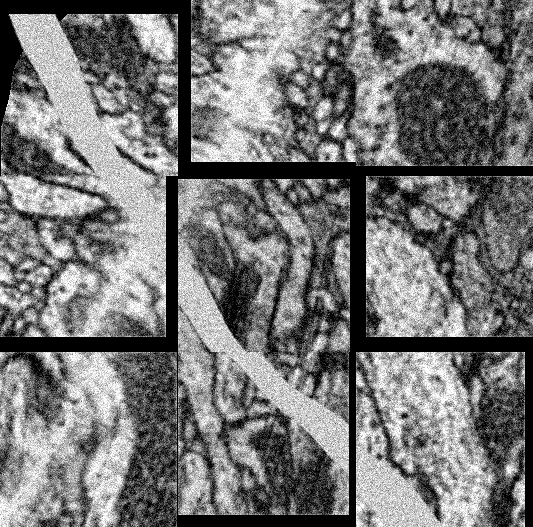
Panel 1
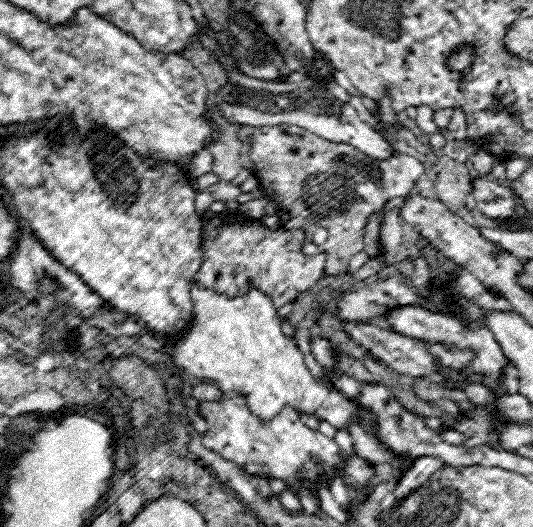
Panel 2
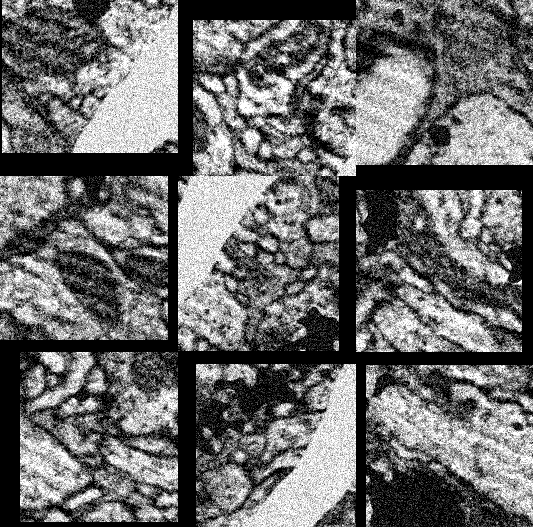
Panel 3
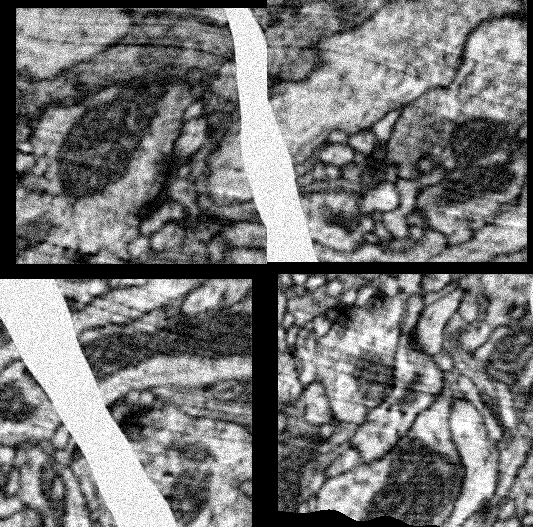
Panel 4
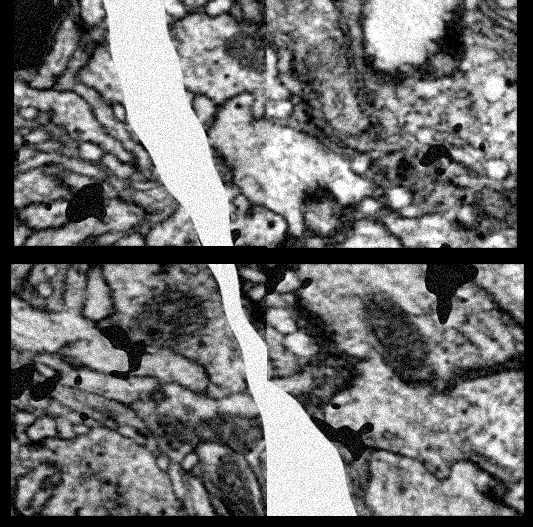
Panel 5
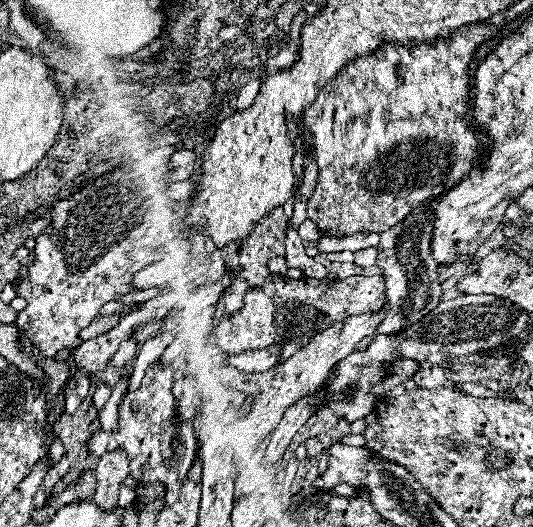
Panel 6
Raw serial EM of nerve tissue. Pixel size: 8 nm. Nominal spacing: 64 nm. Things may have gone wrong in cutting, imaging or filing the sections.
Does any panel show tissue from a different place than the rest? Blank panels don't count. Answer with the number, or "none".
none

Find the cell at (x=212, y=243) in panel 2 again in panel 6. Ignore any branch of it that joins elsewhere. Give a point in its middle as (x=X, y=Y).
(x=252, y=255)

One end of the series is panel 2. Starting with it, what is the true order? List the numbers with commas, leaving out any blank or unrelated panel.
2, 5, 6, 3, 1, 4

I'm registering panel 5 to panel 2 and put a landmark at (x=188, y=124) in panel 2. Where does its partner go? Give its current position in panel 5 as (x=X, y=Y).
(x=326, y=377)

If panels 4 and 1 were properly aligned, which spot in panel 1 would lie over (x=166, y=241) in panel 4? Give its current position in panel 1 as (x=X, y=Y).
(x=313, y=185)

